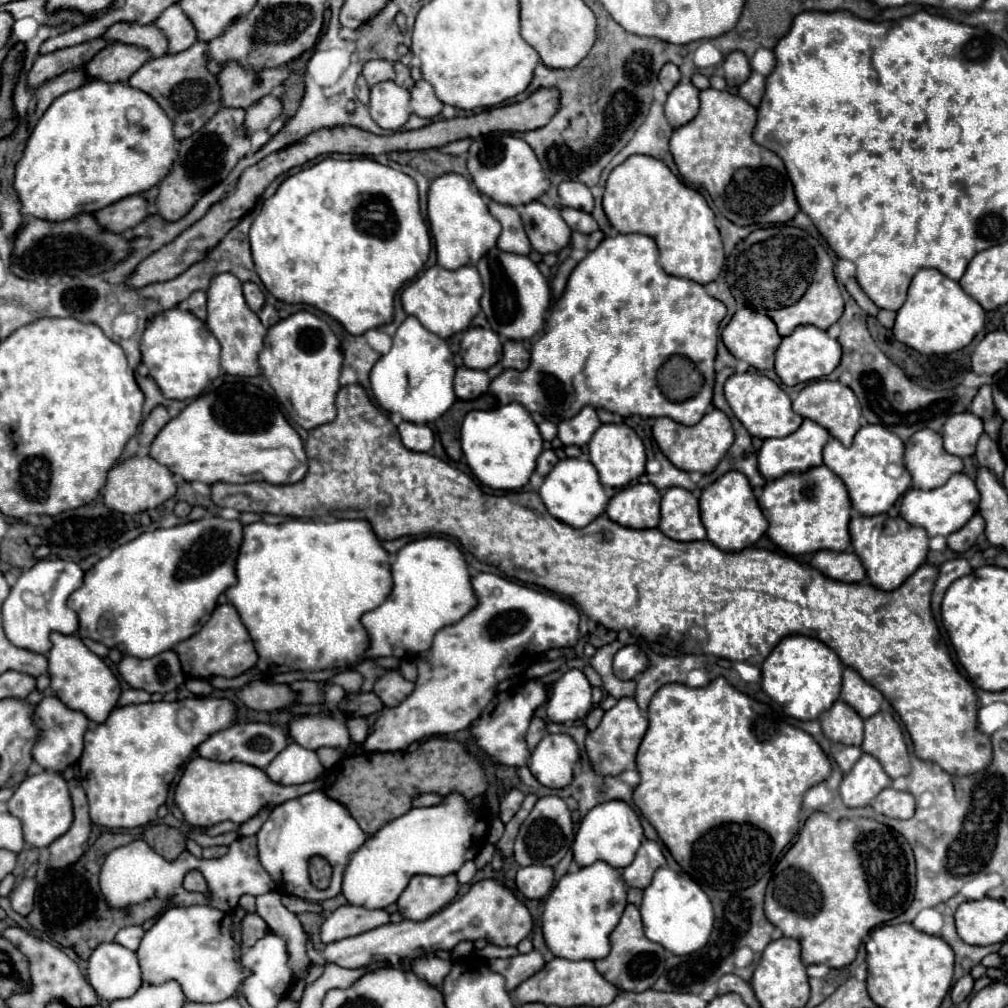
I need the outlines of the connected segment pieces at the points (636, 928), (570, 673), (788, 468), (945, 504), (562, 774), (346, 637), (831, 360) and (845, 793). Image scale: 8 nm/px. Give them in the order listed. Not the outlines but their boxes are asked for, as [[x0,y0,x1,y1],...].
[[595,904,667,992],[545,670,593,722],[759,420,829,480],[901,472,981,538],[531,734,579,788],[227,520,393,674],[775,324,841,386],[839,754,893,808]]

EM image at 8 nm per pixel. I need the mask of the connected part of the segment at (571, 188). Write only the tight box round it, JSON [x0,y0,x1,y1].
[559,180,593,212]

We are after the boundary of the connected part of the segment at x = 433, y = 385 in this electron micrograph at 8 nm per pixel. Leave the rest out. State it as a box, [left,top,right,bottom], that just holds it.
[371,316,455,424]

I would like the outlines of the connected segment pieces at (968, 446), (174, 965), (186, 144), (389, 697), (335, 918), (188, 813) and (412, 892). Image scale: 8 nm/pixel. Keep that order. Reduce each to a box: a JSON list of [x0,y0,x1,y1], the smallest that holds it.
[[943,412,983,458],[137,904,251,1002],[155,108,251,222],[373,670,415,706],[321,904,389,944],[175,756,323,828],[399,874,459,920]]

